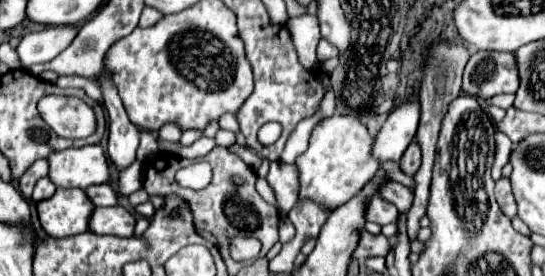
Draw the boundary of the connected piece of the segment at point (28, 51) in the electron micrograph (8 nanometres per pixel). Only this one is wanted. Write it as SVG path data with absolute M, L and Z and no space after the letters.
M51 27L39 33L25 35L21 39L21 45L17 47L21 67L29 69L37 63L49 63L53 57L57 57L63 49L71 45L75 35L75 27Z

